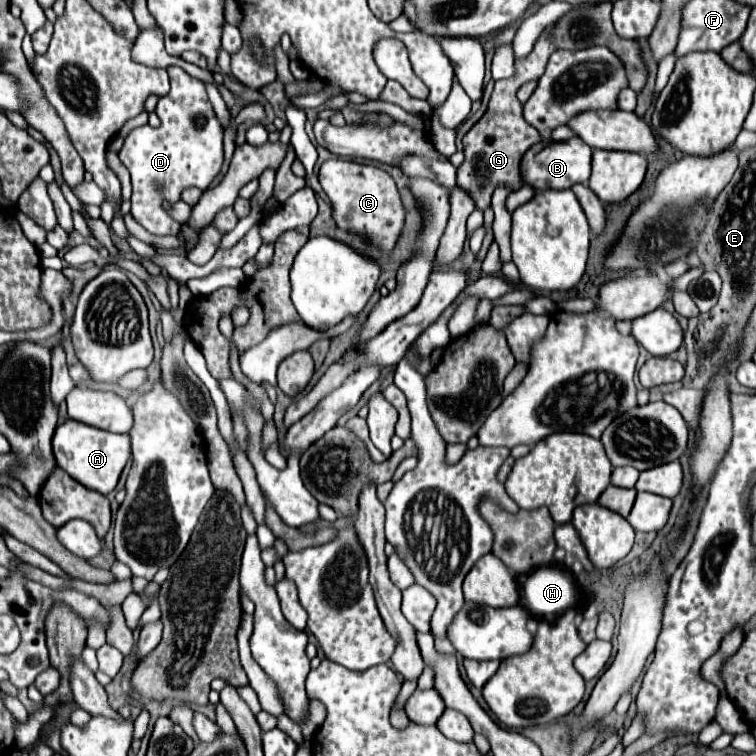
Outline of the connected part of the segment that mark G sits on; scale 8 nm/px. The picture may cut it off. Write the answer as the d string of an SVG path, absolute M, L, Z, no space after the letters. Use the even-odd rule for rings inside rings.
M543 33L537 39L531 55L515 61L517 75L513 79L495 81L495 89L493 89L493 95L489 99L485 115L463 137L465 161L457 169L457 187L463 189L473 199L473 203L479 211L485 211L487 207L491 207L491 195L499 185L505 185L505 187L517 191L525 183L521 177L521 171L519 171L519 163L521 163L523 153L531 145L541 141L541 135L535 127L525 123L525 119L521 115L521 103L519 103L515 93L523 83L527 83L531 79L539 79L543 75L545 65L549 61L549 55L553 51L555 51L553 43L549 43L549 39L545 39L545 33Z

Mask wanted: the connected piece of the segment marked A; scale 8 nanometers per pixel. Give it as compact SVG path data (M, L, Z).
M67 419L63 425L55 429L53 435L53 455L57 465L69 473L81 485L99 491L103 495L111 493L125 469L127 461L131 459L131 441L129 435L117 435L111 431L101 431L97 427L89 427L81 421Z

